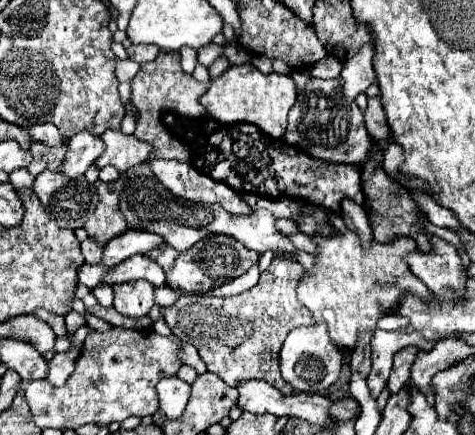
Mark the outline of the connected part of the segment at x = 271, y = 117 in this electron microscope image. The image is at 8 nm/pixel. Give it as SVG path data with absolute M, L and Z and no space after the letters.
M253 64L231 66L219 78L213 78L207 92L199 98L199 104L219 122L249 122L255 124L263 134L271 138L281 138L287 126L287 112L295 104L297 90L295 82L285 74L261 74Z

